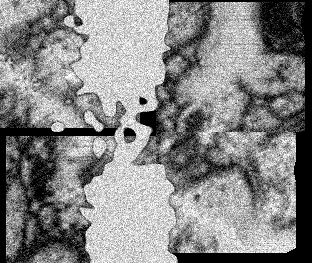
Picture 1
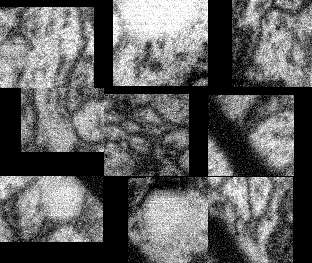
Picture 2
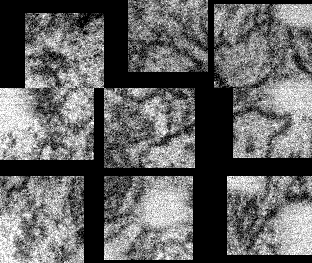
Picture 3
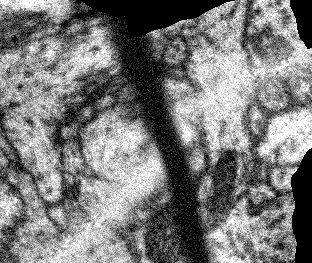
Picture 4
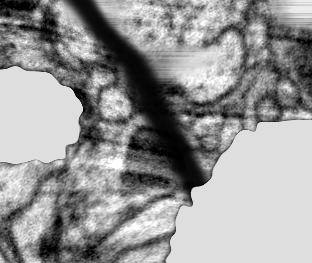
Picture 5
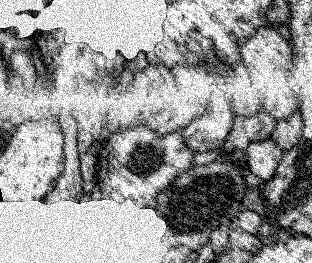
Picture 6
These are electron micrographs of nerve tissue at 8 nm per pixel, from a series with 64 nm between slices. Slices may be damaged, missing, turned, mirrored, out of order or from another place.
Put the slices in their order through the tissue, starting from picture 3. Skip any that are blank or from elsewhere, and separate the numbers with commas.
3, 5, 1, 2, 6, 4

